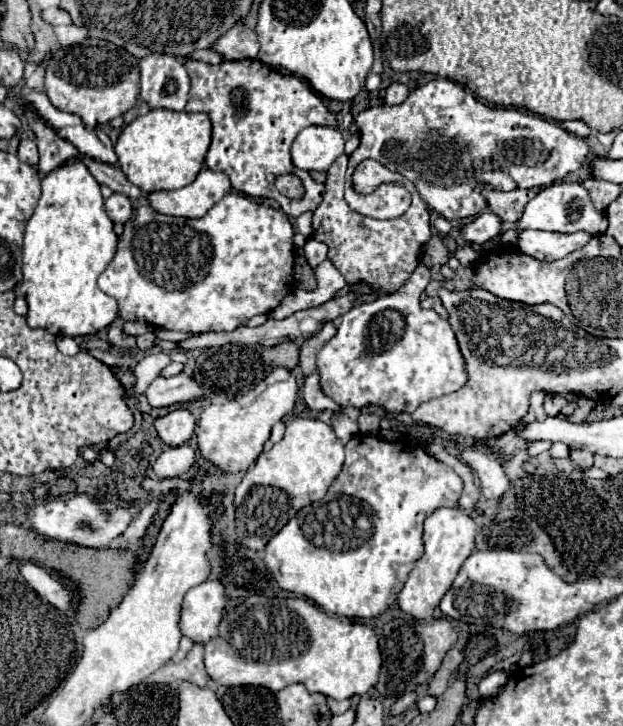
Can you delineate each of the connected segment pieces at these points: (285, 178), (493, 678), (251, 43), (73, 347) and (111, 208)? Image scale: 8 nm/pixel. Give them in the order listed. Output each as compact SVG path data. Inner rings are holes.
M286 174L279 176L276 179L276 188L280 193L291 197L292 199L299 199L304 194L304 188L299 178L295 174Z
M490 672L488 676L482 678L482 682L478 684L478 690L480 690L480 698L486 700L486 698L492 698L494 694L498 694L502 690L502 686L506 686L508 682L508 674L506 672Z
M236 24L226 34L222 34L210 48L218 52L222 60L244 60L256 58L258 54L258 38L254 30L244 24Z
M56 334L56 346L62 354L68 354L68 356L74 356L80 348L78 348L78 342L70 336L62 336L62 334Z
M112 194L104 202L104 208L114 224L126 224L132 216L132 202L124 194Z

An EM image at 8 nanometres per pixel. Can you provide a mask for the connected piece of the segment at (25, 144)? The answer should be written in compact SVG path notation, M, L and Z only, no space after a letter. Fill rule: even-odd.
M24 138L18 146L18 158L30 166L36 166L38 164L38 146L34 140L30 138Z

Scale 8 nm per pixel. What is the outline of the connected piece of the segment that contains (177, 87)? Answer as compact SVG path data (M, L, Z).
M150 54L140 64L140 98L150 110L168 108L182 112L188 102L190 78L184 64L168 54Z

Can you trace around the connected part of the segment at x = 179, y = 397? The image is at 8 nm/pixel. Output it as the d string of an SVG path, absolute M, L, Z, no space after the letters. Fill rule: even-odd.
M180 372L176 376L164 378L158 376L146 390L146 398L152 408L160 406L172 406L172 404L182 404L182 402L192 402L200 398L208 398L202 386L194 382L192 376Z

